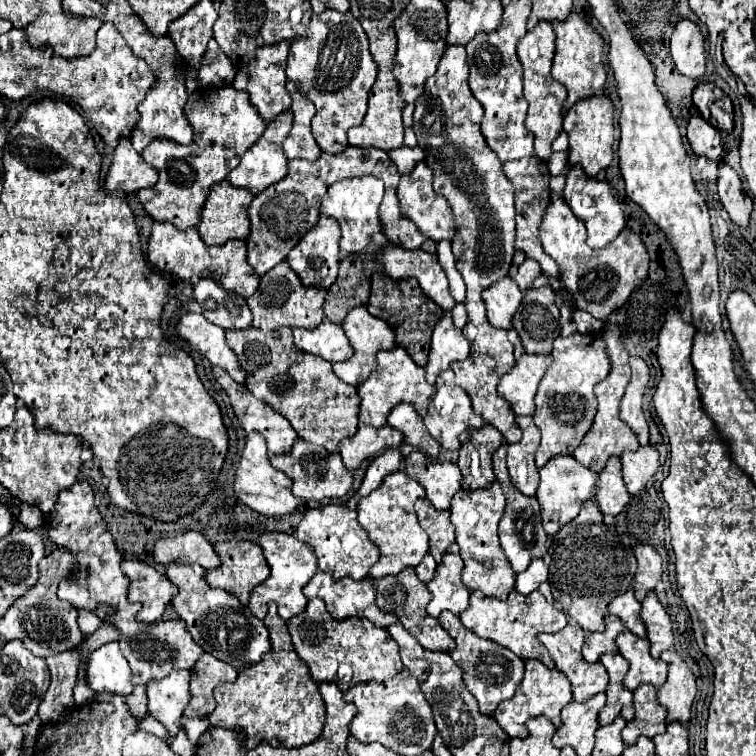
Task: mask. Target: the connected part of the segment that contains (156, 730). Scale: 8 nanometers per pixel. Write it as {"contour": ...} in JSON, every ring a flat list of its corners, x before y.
{"contour":[[146,716,145,718,143,718,138,726,138,729,152,733,163,740,166,739,167,731,165,727,163,727,163,725,159,723,159,721,153,719,153,717,151,716]]}

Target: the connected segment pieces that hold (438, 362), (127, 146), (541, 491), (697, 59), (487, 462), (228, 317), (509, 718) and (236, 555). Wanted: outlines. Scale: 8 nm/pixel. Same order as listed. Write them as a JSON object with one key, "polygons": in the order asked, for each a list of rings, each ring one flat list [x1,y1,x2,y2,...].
{"polygons":[[[445,313,433,331,429,363,425,367,427,383,435,385,435,379,441,371,449,369,453,361,463,361,467,357,469,357,469,341,463,337,459,329,453,327,451,313]],[[121,139,113,153,113,163,105,179,109,191,135,193,157,183,157,171,149,167,143,157,133,149,129,139]],[[553,457,541,473,541,483,537,489,537,501,541,505,541,519,543,519,543,529,547,535,555,535,565,523,575,519,583,507,585,501,593,499,597,493,597,473,589,471,581,463,577,463,573,457]],[[679,19,671,35,671,55,677,69,691,77,701,79,705,73,705,47,703,35,697,23,689,19]],[[483,425,481,429,465,431,465,439,459,451,459,469,463,473,461,485,463,489,479,489,491,487,495,483,495,475,491,469,491,457,505,443,505,437,493,427]],[[201,279,195,285,195,301,203,307,207,321,223,329,247,329,251,327,251,311,241,295,223,291,213,279]],[[525,661,525,677,523,681,519,683,515,695,509,699,509,701,501,701,497,711,495,711,495,721,499,723,499,727,503,727,503,731,509,735,509,737,521,737,525,739,529,735,527,727,525,727,525,721,531,719,531,717,547,717,549,721,553,721,553,725,561,723,561,709,573,701,573,695,571,695,571,685,567,683,565,675,557,669,547,669,541,661]],[[225,541,215,545,215,551,221,567,207,571,207,583,235,595,241,605,247,605,253,587,269,577,269,565,261,547,251,541]]]}

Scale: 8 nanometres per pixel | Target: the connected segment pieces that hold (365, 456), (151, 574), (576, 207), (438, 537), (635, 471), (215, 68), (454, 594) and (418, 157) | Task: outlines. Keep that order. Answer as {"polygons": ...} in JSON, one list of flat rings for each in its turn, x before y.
{"polygons":[[[359,423,357,433,353,437,347,437,339,443,339,453,343,453,343,463,349,471,357,469,363,461,369,461,383,453,385,449,399,447,403,443,401,431,385,425,381,429,369,427]],[[129,561,131,567,131,585,129,601,137,601,143,609,137,615,137,621,157,623,165,613,171,597,177,593,177,587,155,567,139,561]],[[573,167,567,173,567,185,563,189,567,205,573,209,573,213,585,223,587,227,587,245,591,249,601,249,609,241,613,241,623,229,625,229,625,217,617,203,617,199,611,195,611,189,607,181,599,181,593,177,587,177,581,167]],[[419,499,415,511,421,527,429,535,429,553,437,563,441,563,441,557,445,555,449,545,455,543,455,531,449,521,449,511,433,509,427,499]],[[645,445,639,447,637,451,625,451,621,455,621,463,623,463,625,487,631,495,635,495,647,485,647,481,659,469,659,453,655,447]],[[209,49,203,57,201,69,197,71,197,77,203,85,231,85,235,79,237,69,233,67,233,63,229,61,229,57,225,57,221,53,221,49]],[[447,553,443,557,443,563,435,571,435,577,431,579,431,583,427,583,427,589,433,595,433,599,427,605,427,613,431,617,437,619,443,611,461,615,461,611,469,607,471,591,461,583,461,571,461,557]],[[399,147,395,151,389,151,389,157,393,159,393,163,397,165,401,175,407,175,409,171,413,171,413,167,421,161,425,161,425,151,421,147]]]}

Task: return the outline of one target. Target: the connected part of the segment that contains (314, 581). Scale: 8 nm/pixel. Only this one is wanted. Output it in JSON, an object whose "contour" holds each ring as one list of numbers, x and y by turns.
{"contour":[[317,571,317,573,311,577,311,581,303,587,303,595,309,597,309,599,311,599,311,597,323,599,323,601,327,603,327,611,329,611,331,617,337,619,337,621,343,621,343,619,349,619,349,617,369,619,375,627,383,627,383,629,387,629,387,627,393,625,393,623,399,623,399,621,397,621,397,615,385,613,385,611,381,611,381,609,375,605,375,593,377,593,377,589,375,589,375,585,373,585,373,581,371,581,369,577,359,579,359,581,349,579,349,577,343,577,341,581,335,581,329,573,323,573,323,571]]}

